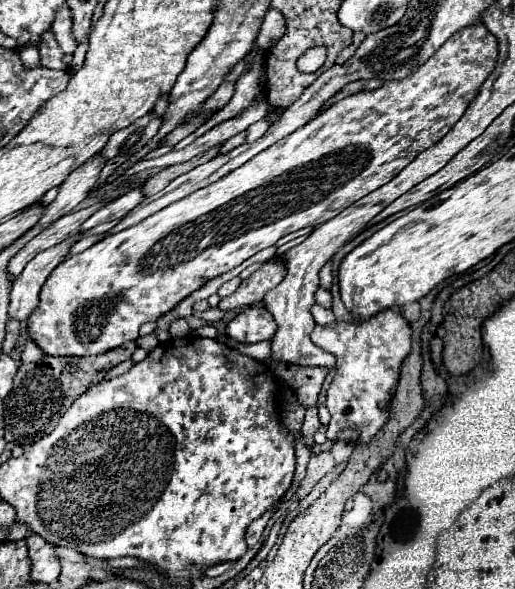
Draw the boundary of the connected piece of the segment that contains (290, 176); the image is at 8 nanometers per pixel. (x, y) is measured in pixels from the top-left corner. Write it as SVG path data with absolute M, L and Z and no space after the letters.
M482 23L480 27L466 27L460 35L448 39L448 43L408 79L388 81L376 91L344 97L218 181L170 203L142 223L98 241L84 253L62 261L44 283L40 305L28 317L28 339L46 355L54 357L90 357L138 339L138 329L144 323L156 321L160 315L172 311L212 277L238 267L292 231L326 223L364 195L392 181L418 153L438 143L438 139L452 129L464 113L464 107L476 97L480 83L492 73L496 51L496 37L492 37Z

